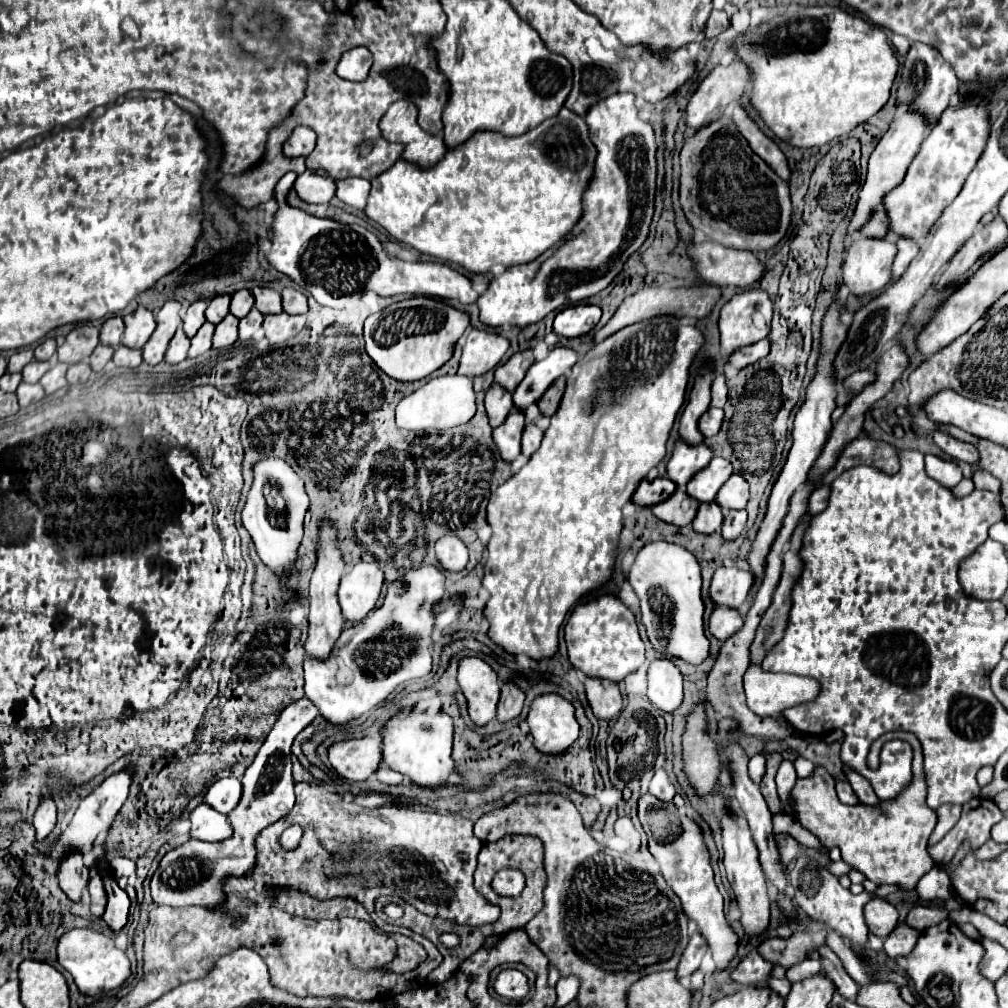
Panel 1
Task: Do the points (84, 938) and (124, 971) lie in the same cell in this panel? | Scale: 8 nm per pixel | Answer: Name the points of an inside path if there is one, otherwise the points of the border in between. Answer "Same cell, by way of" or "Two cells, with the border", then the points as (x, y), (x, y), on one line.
Same cell, by way of (103, 961)

